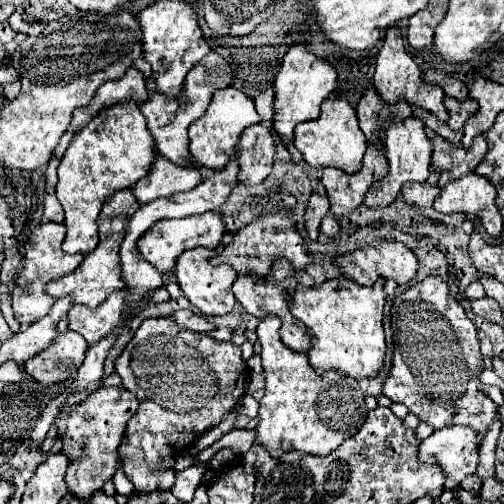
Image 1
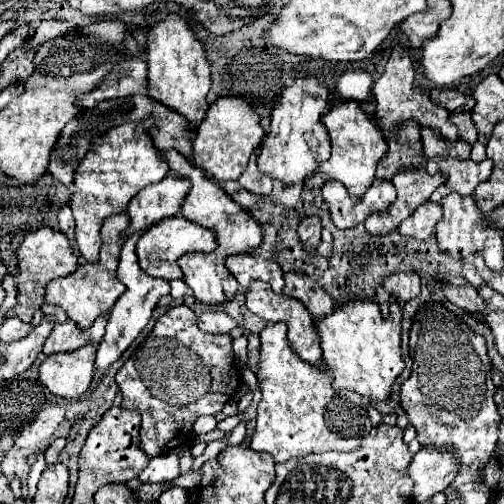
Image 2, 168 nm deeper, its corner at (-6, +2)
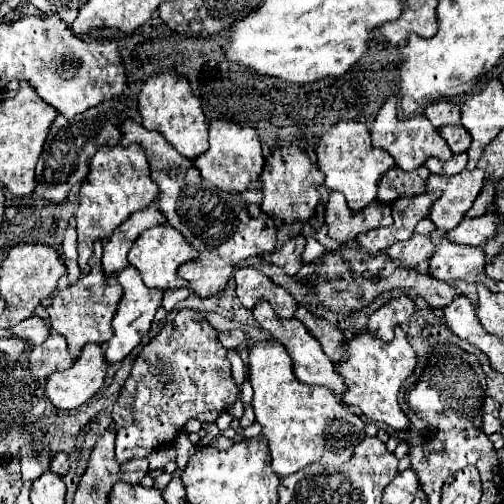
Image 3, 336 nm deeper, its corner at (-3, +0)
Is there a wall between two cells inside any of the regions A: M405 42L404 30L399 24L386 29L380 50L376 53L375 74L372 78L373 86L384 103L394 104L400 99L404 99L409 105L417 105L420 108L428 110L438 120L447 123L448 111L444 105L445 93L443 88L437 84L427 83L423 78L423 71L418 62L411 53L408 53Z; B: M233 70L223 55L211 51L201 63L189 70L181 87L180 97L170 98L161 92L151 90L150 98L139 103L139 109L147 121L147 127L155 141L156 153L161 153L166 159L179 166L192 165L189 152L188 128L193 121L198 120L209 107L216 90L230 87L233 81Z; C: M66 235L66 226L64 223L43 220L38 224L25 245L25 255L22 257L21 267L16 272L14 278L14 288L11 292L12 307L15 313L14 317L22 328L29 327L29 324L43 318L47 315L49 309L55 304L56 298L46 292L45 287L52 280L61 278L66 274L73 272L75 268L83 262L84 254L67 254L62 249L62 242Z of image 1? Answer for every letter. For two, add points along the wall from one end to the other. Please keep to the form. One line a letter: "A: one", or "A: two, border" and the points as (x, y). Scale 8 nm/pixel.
A: one
B: one
C: one

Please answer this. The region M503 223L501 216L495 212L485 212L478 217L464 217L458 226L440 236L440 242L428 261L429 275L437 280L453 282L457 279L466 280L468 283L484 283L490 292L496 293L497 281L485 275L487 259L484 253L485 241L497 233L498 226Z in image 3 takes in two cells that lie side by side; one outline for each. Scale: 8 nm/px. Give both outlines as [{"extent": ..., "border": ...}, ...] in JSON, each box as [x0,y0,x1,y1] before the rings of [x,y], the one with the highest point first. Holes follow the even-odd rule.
[{"extent":[445,212,503,247],"border":[[[485,212],[478,217],[464,217],[458,226],[445,232],[451,243],[467,247],[484,247],[485,241],[497,233],[498,226],[503,223],[501,216],[495,212]]]},{"extent":[427,235,497,292],"border":[[[444,235],[440,236],[440,242],[427,261],[430,265],[429,275],[437,280],[453,282],[462,279],[468,283],[484,283],[490,292],[497,291],[497,281],[485,275],[487,259],[484,247],[451,243]]]}]

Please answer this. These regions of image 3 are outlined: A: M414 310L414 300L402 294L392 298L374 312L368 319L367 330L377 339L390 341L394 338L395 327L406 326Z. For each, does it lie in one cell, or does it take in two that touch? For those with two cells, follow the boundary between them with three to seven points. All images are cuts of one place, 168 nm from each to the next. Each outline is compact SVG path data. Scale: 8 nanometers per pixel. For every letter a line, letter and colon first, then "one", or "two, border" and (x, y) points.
A: one

